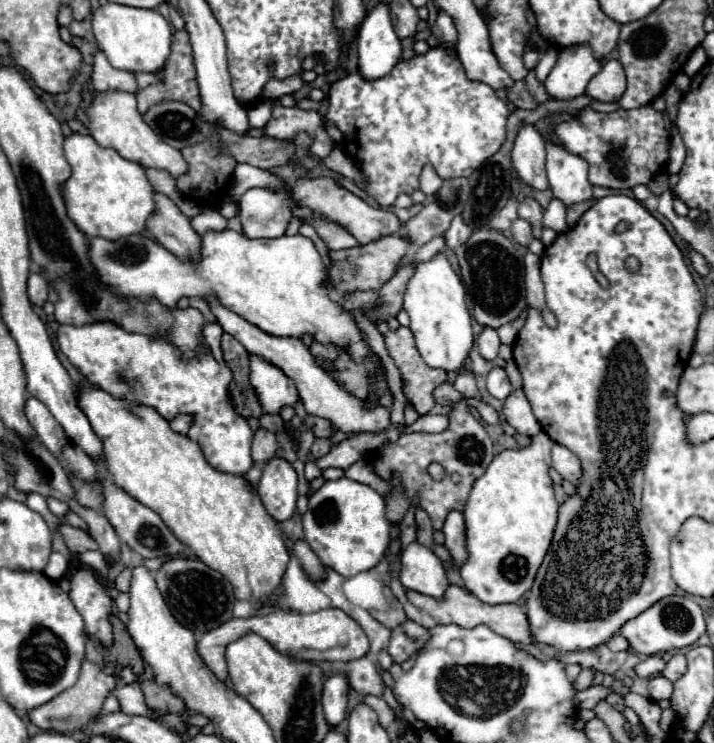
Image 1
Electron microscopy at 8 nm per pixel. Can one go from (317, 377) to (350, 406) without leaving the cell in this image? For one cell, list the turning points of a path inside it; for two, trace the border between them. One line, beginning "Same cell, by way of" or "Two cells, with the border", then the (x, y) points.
Same cell, by way of (330, 389)

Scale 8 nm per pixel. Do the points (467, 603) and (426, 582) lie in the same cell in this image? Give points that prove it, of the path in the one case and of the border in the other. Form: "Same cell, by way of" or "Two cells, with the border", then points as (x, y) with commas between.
Two cells, with the border (406, 590), (418, 591), (418, 593), (429, 595), (433, 598), (442, 598), (448, 585), (451, 585)

